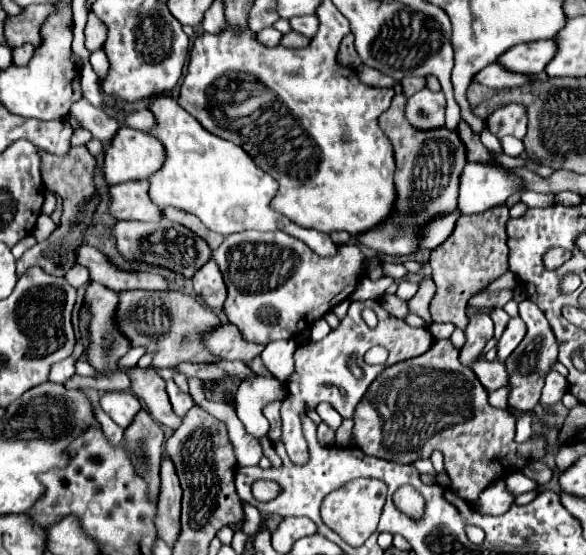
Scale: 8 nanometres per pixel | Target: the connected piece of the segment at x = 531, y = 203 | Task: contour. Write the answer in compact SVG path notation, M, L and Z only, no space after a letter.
M524 193L522 195L522 201L528 205L528 207L548 207L548 203L554 201L554 195L544 195L544 193Z

